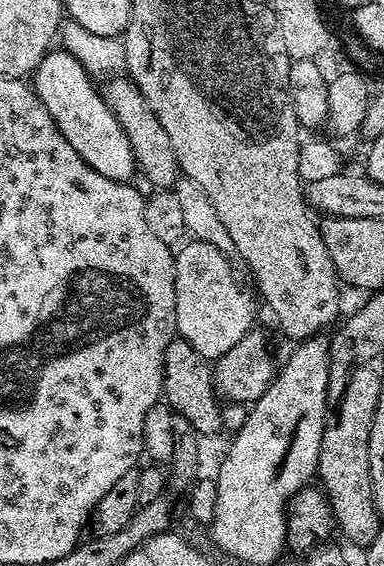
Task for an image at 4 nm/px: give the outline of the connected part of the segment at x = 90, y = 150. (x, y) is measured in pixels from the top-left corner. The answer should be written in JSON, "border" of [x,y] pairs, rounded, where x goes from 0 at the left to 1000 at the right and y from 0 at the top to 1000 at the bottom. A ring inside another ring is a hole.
{"border":[[[156,85],[130,87],[86,125],[81,150],[174,254],[206,269],[237,299],[302,322],[336,322],[344,307],[359,306],[357,279],[346,272],[341,247],[331,247],[331,233],[320,233],[310,212],[273,180],[255,147],[221,125],[216,113],[195,106],[195,99]]]}

